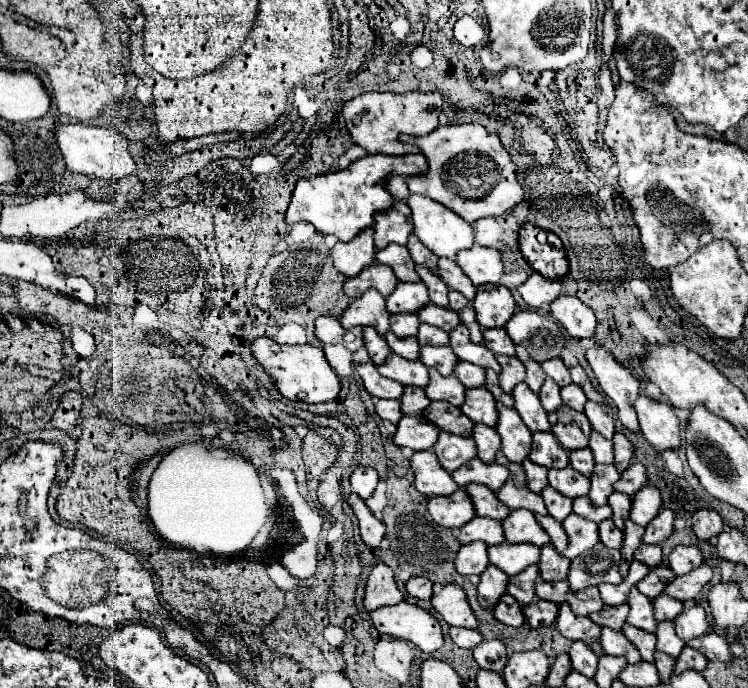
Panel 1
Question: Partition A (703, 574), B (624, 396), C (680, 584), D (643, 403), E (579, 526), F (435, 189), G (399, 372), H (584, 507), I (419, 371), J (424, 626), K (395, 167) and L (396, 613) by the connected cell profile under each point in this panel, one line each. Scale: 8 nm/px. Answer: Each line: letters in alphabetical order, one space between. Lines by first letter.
A C
B
D
E
F
G I
H
J L
K

